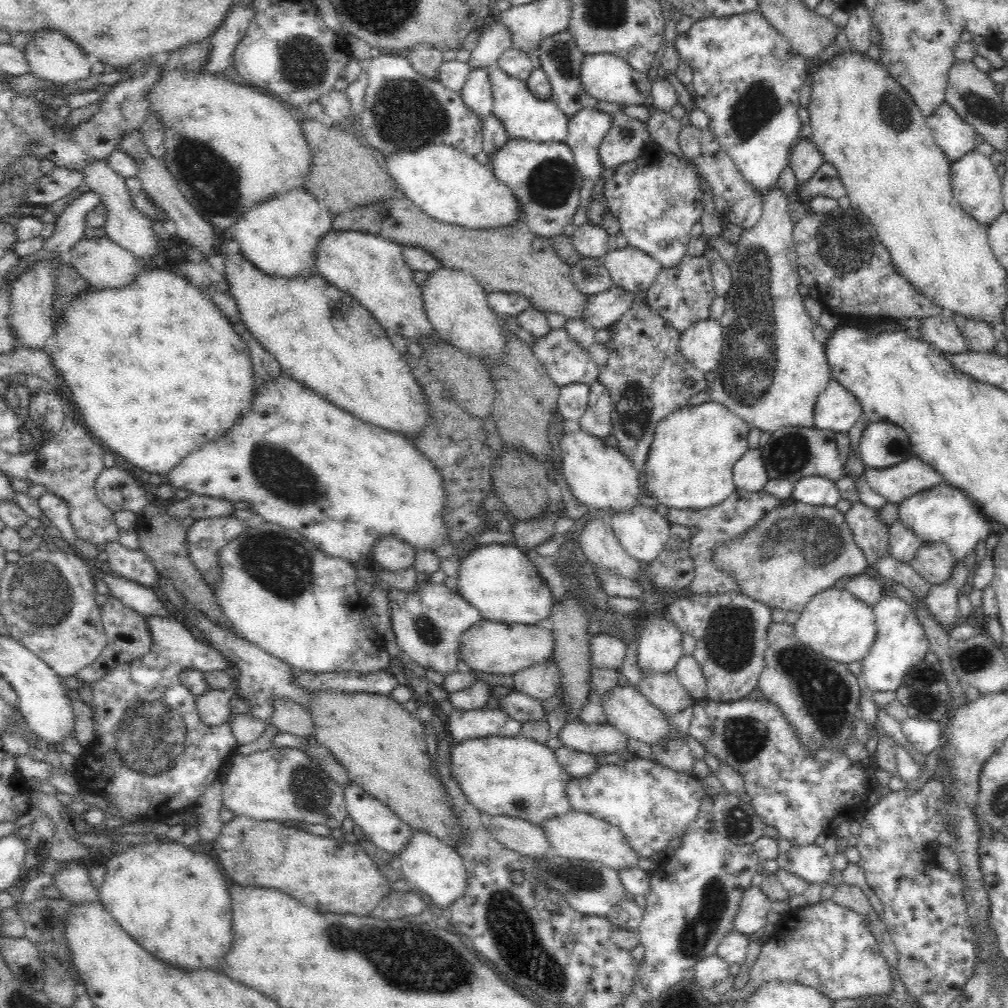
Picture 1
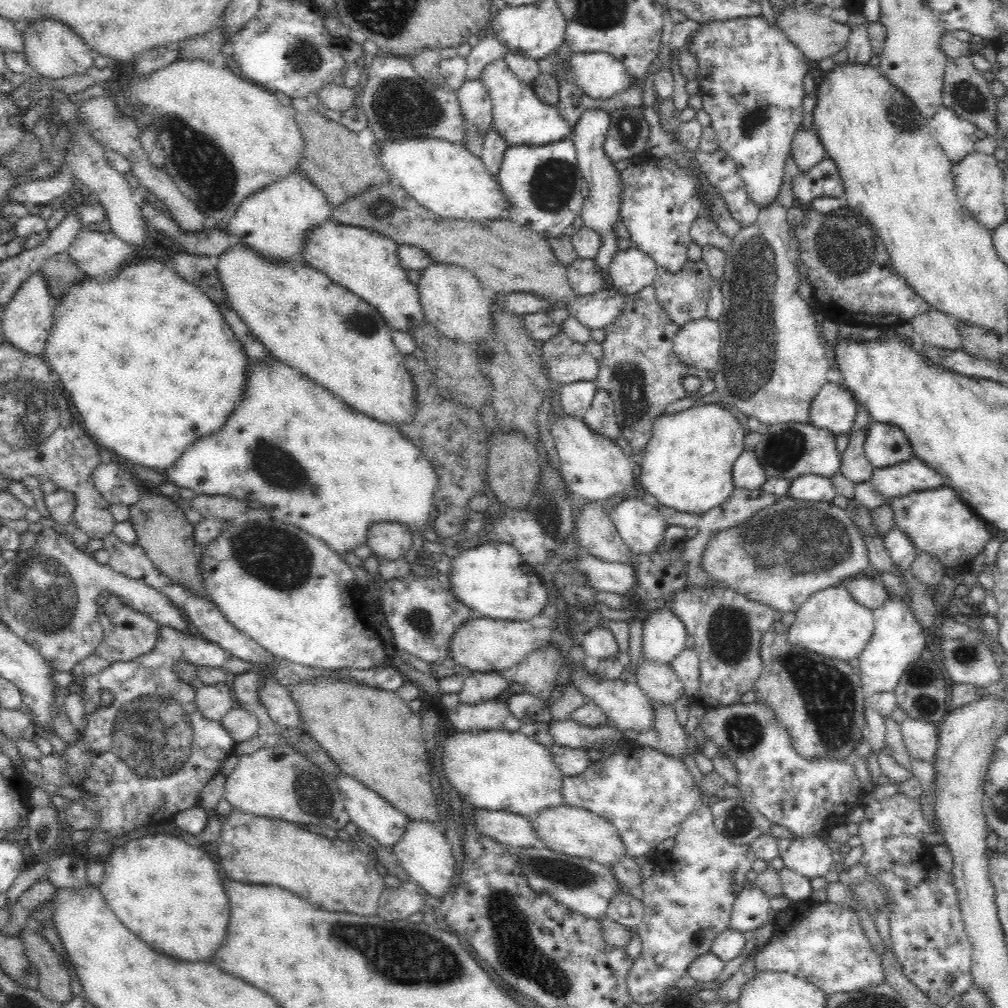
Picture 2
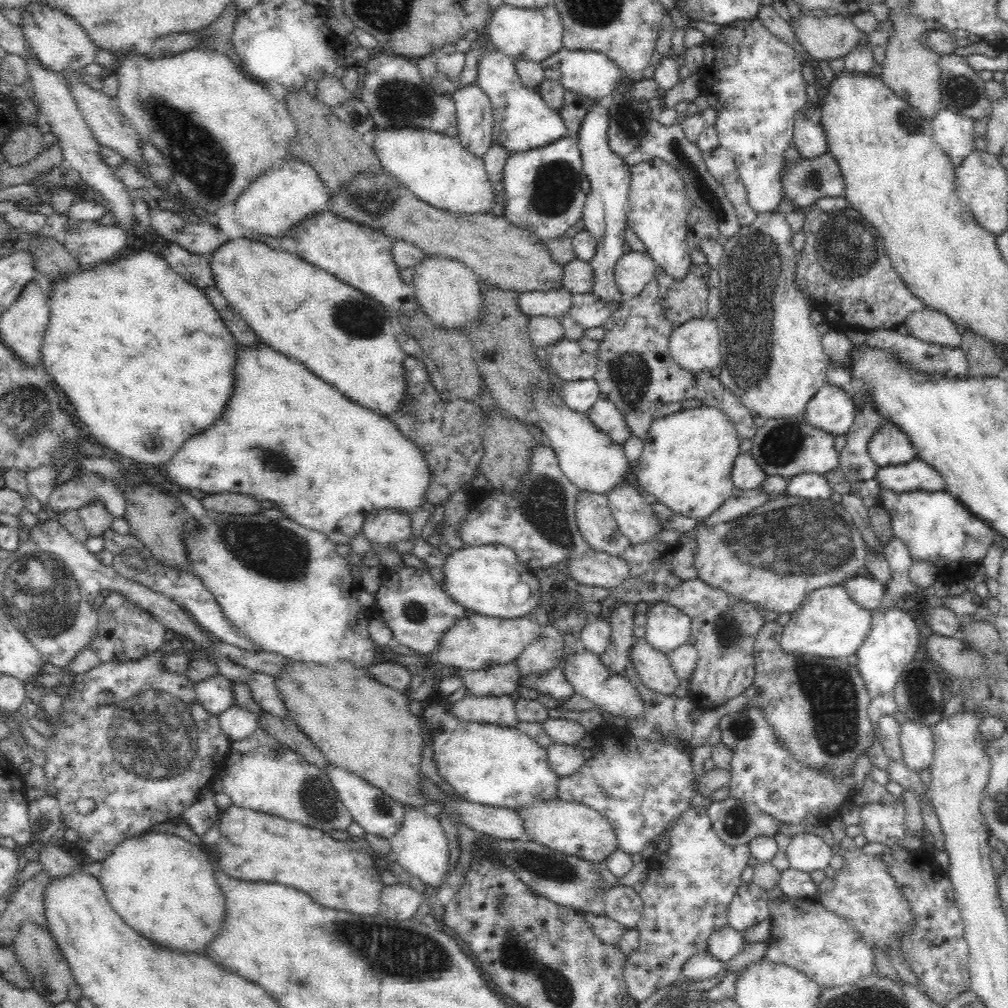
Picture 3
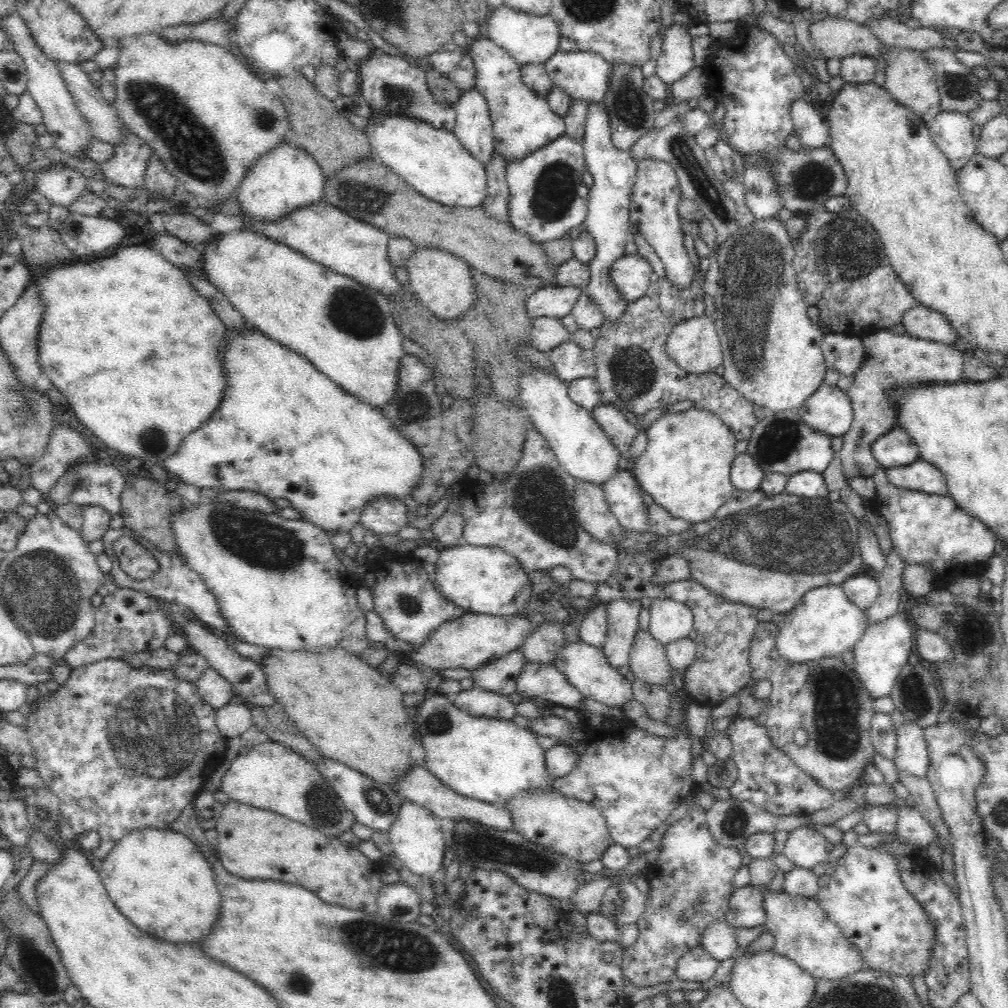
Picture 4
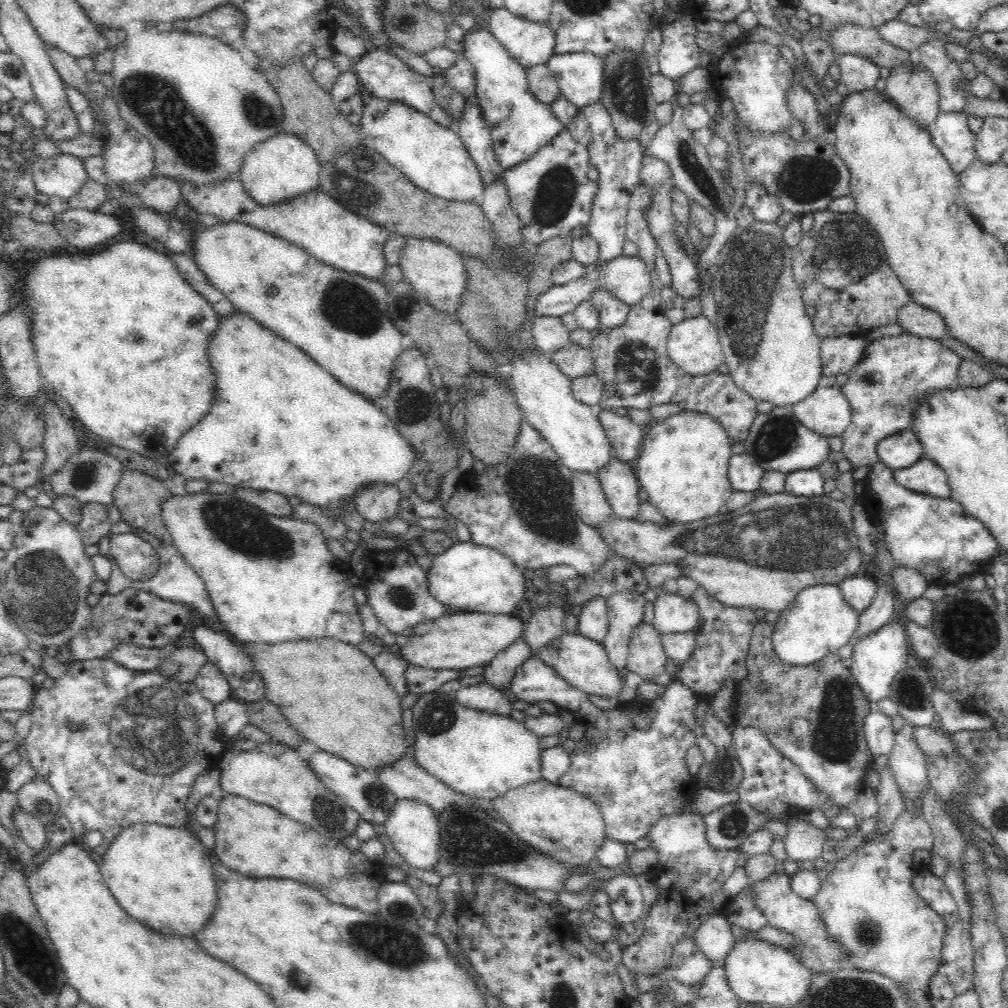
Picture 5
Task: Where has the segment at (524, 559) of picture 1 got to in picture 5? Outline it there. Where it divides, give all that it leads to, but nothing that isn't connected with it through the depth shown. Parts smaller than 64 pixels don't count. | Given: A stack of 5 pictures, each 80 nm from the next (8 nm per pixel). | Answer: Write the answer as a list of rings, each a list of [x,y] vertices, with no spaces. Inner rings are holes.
[[[471,540],[458,541],[432,559],[432,568],[427,572],[428,588],[436,600],[450,607],[449,614],[465,611],[515,615],[526,598],[524,569],[498,550],[474,544]]]

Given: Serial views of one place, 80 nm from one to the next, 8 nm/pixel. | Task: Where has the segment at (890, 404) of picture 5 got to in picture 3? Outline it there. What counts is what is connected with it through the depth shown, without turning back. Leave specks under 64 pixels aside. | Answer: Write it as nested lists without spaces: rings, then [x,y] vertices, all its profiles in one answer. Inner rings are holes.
[[[895,328],[892,329],[874,329],[867,333],[867,339],[864,342],[865,346],[872,348],[881,348],[895,354],[902,362],[911,364],[913,368],[920,372],[932,374],[942,374],[948,378],[968,377],[969,362],[967,354],[960,348],[950,348],[928,342],[921,341],[912,335],[902,335]],[[870,402],[860,412],[845,434],[846,446],[839,452],[839,467],[851,481],[874,479],[879,466],[874,463],[868,454],[868,442],[872,434],[878,430],[878,426],[886,420],[882,420],[880,413],[876,413],[873,402]]]

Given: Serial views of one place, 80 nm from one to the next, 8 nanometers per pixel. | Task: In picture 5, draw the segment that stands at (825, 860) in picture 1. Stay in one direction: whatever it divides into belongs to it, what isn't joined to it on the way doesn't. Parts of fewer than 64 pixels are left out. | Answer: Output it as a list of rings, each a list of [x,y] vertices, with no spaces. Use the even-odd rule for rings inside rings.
[[[804,819],[790,823],[782,838],[789,858],[794,862],[814,862],[820,857],[825,833]]]

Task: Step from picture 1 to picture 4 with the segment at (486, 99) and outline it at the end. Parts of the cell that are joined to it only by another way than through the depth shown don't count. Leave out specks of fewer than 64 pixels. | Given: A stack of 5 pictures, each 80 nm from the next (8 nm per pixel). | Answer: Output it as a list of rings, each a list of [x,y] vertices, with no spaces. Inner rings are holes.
[[[473,87],[461,91],[454,105],[456,119],[453,134],[472,157],[484,166],[489,164],[495,147],[492,117],[484,96]]]

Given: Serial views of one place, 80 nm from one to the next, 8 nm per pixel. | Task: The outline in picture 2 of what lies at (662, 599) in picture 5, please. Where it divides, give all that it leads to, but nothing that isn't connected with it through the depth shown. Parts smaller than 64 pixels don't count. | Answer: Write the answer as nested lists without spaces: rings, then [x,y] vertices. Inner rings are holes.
[[[667,606],[652,611],[642,621],[642,657],[657,664],[668,664],[684,649],[687,638],[686,628]]]

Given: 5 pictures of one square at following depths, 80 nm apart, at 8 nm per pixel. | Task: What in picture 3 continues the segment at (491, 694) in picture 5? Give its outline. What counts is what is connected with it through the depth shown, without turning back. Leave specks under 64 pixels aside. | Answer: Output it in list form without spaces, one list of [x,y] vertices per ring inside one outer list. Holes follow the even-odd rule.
[[[508,694],[497,697],[466,695],[451,705],[452,715],[464,723],[477,722],[514,728],[519,721],[514,712],[514,701]]]

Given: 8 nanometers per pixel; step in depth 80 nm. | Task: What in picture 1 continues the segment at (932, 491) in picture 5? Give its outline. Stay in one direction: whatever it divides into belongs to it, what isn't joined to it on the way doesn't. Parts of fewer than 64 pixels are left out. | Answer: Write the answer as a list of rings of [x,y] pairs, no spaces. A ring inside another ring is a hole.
[[[912,456],[886,468],[866,467],[863,475],[874,492],[883,496],[887,502],[894,503],[901,503],[905,498],[932,488],[944,481],[940,473],[936,472],[929,463],[925,463],[919,456]]]

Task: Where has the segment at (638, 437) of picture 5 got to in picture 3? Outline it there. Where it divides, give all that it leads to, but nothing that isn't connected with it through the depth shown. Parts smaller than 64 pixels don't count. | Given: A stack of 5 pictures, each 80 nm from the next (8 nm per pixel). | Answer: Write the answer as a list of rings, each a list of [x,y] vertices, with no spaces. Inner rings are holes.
[[[605,394],[600,395],[599,400],[596,400],[592,408],[588,410],[588,419],[596,425],[598,430],[622,445],[629,438],[628,425],[616,405]]]

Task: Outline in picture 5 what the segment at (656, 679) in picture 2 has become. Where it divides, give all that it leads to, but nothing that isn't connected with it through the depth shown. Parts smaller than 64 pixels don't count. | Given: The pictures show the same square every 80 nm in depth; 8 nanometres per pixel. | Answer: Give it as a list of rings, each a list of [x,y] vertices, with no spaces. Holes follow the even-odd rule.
[[[642,622],[632,630],[628,649],[628,670],[639,675],[643,681],[650,681],[666,672],[668,657],[662,638],[650,624]]]

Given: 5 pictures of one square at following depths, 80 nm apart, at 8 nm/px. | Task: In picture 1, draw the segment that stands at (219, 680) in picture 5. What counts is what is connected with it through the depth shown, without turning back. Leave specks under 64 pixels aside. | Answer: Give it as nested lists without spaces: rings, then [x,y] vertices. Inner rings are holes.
[[[208,689],[207,693],[196,697],[197,711],[205,725],[210,727],[228,723],[230,714],[230,700],[237,695],[237,689],[228,690]]]

